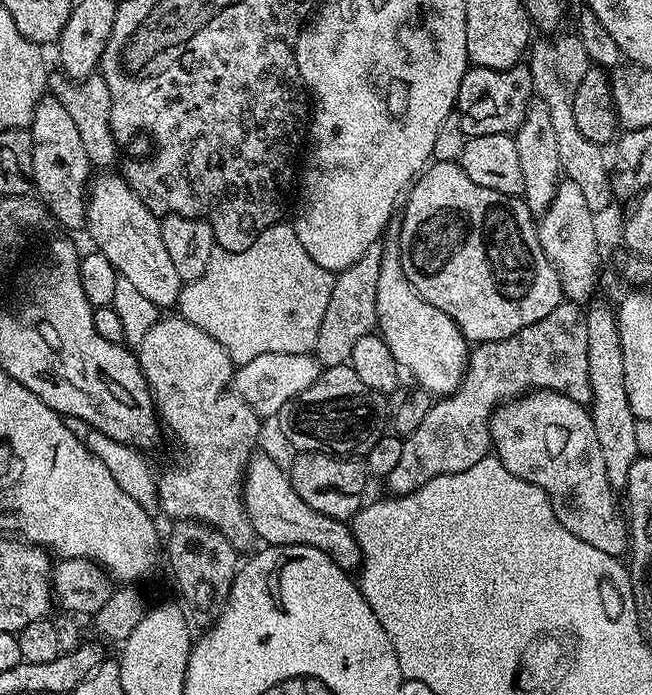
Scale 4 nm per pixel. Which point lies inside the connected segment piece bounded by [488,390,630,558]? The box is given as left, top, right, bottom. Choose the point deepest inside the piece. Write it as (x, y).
(545, 438)

